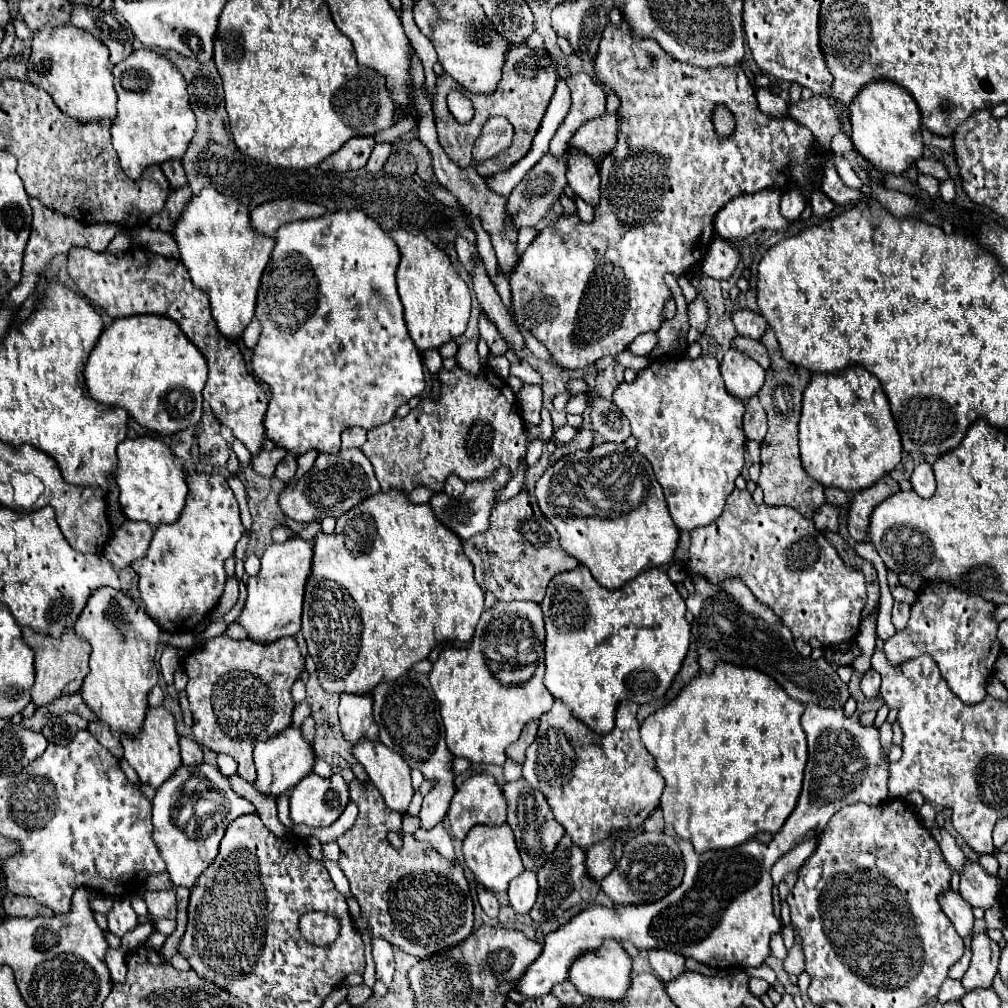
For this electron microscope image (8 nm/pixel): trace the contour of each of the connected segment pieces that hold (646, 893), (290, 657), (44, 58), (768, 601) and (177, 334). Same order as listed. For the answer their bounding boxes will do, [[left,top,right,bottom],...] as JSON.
[[601,831,683,905],[183,633,303,783],[29,25,117,121],[687,489,867,647],[83,315,207,435]]

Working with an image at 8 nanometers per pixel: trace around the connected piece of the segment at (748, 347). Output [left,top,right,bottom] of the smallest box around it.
[731,337,771,369]

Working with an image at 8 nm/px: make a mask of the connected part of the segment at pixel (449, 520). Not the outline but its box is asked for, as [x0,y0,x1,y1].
[429,465,511,541]

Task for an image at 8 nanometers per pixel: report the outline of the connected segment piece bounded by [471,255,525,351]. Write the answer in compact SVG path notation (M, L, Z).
M475 255L475 269L471 273L471 281L473 281L473 291L475 291L475 297L477 297L482 311L497 325L499 331L505 333L505 337L509 341L509 347L513 351L523 349L525 347L523 337L521 337L519 329L515 327L513 319L507 315L507 309L505 309L499 293L495 291L479 255Z

